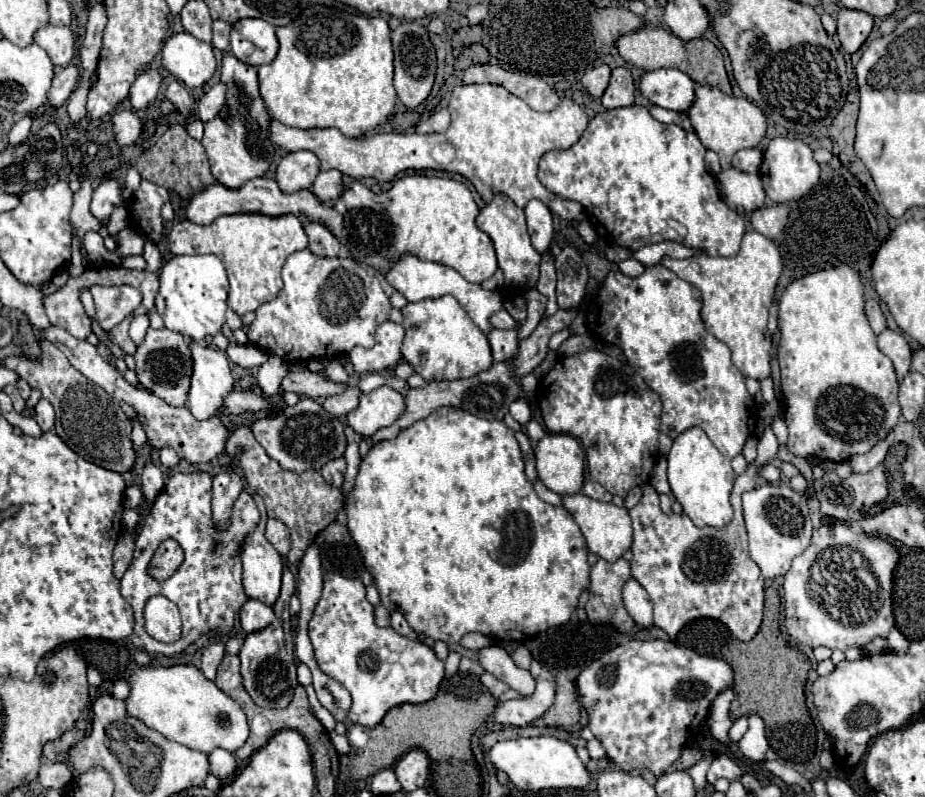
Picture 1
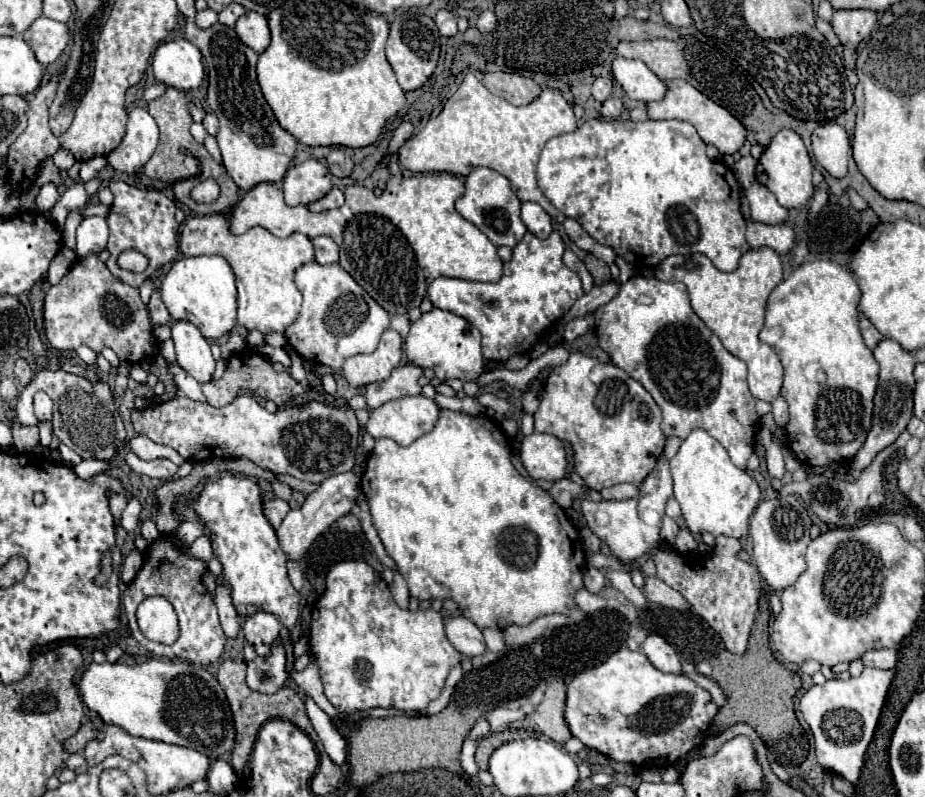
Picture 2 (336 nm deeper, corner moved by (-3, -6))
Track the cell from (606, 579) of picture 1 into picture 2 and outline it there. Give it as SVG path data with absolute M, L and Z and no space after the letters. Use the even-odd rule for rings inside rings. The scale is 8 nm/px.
M648 576L646 586L644 586L644 596L664 608L674 608L674 610L692 610L690 602L674 588L670 588L666 582L662 582L658 576Z

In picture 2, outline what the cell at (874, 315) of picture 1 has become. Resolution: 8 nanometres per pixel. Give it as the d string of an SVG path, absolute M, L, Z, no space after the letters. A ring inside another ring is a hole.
M860 314L860 332L862 332L862 338L864 338L864 342L866 342L866 346L868 348L874 348L880 340L882 340L882 334L874 328L874 324L868 320L868 318L864 318L862 314Z

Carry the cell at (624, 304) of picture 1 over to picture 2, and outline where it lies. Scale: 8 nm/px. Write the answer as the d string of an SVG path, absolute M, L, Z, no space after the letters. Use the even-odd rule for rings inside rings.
M632 276L620 284L618 294L594 310L596 336L600 348L610 360L638 380L656 400L662 410L662 432L666 436L678 436L684 440L692 430L702 428L714 436L730 454L732 462L746 470L746 462L754 450L754 436L760 426L754 410L756 398L746 384L746 362L732 356L716 334L694 314L688 298L688 290L680 282L662 282L658 278Z

